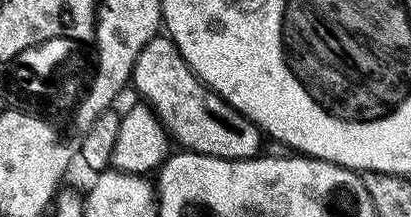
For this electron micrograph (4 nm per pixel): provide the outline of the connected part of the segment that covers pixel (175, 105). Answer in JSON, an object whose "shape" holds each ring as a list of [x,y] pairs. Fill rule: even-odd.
{"shape":[[[155,36],[145,50],[137,54],[131,84],[139,91],[138,99],[153,109],[163,129],[180,149],[226,160],[250,160],[260,155],[264,133],[253,121],[245,118],[245,114],[233,110],[229,102],[199,81],[185,58],[181,58],[170,36]]]}

